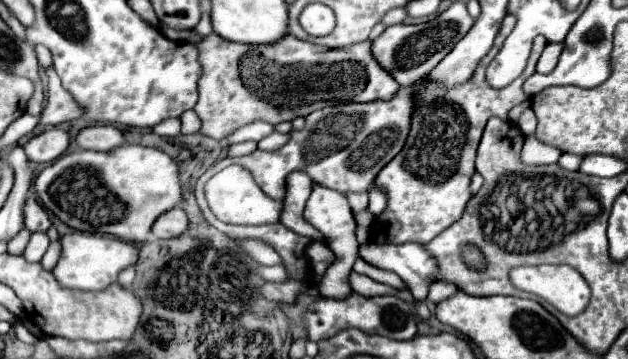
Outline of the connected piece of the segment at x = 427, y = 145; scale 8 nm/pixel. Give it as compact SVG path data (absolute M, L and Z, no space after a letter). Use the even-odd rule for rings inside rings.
M506 16L502 20L494 46L490 48L486 58L482 58L482 62L478 64L478 70L472 74L472 78L466 84L448 88L448 86L442 86L442 82L434 82L430 78L420 78L418 82L412 84L414 86L414 116L410 120L410 134L408 134L406 146L396 154L396 158L388 166L382 168L382 172L374 180L376 186L388 192L388 206L380 216L376 216L376 220L382 224L386 232L386 242L426 244L462 216L464 204L472 196L468 186L474 174L474 158L476 158L476 148L478 148L482 130L490 116L508 120L508 112L514 106L528 100L526 94L522 92L522 84L528 76L534 74L536 62L544 46L548 44L546 38L542 36L534 38L532 52L530 52L524 72L502 90L488 86L484 78L486 66L498 54L498 50L502 48L502 42L512 32L514 24L516 24L514 16ZM404 202L406 202L406 208L408 206L412 208L412 204L418 204L418 206L412 210L406 210L404 214Z

